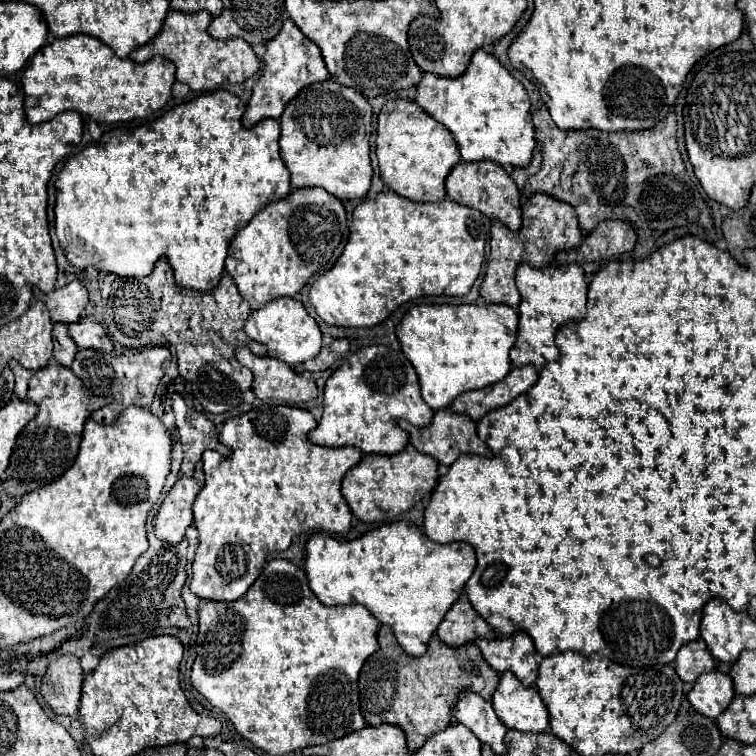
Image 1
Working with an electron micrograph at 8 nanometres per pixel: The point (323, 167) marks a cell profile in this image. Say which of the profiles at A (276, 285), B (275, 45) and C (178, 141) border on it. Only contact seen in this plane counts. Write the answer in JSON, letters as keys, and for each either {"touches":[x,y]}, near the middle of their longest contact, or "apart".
{"A":{"touches":[321,188]},"B":{"touches":[300,92]},"C":{"touches":[281,155]}}

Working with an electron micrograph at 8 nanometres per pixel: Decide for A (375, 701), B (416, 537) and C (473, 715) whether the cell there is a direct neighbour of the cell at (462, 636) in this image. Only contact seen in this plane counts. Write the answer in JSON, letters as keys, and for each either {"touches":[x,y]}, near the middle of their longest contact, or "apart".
{"A":{"touches":[449,645]},"B":{"touches":[445,615]},"C":"apart"}

